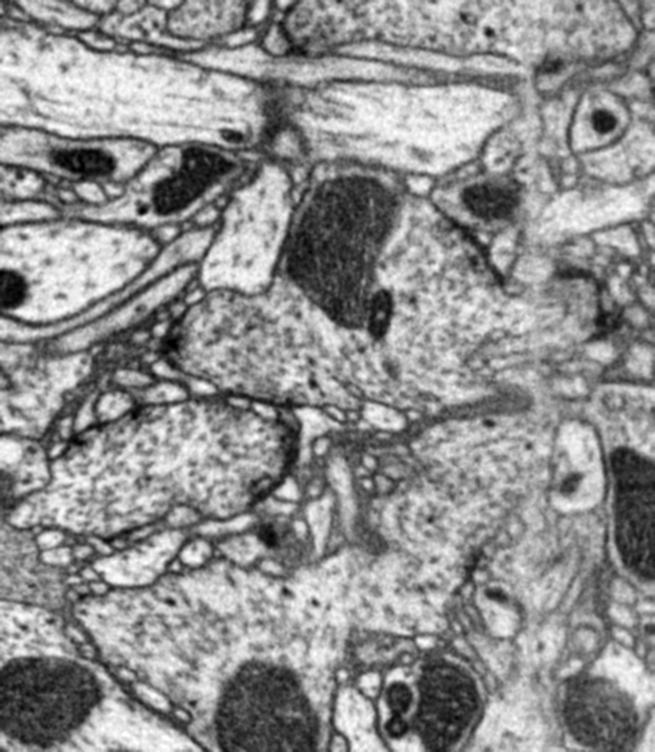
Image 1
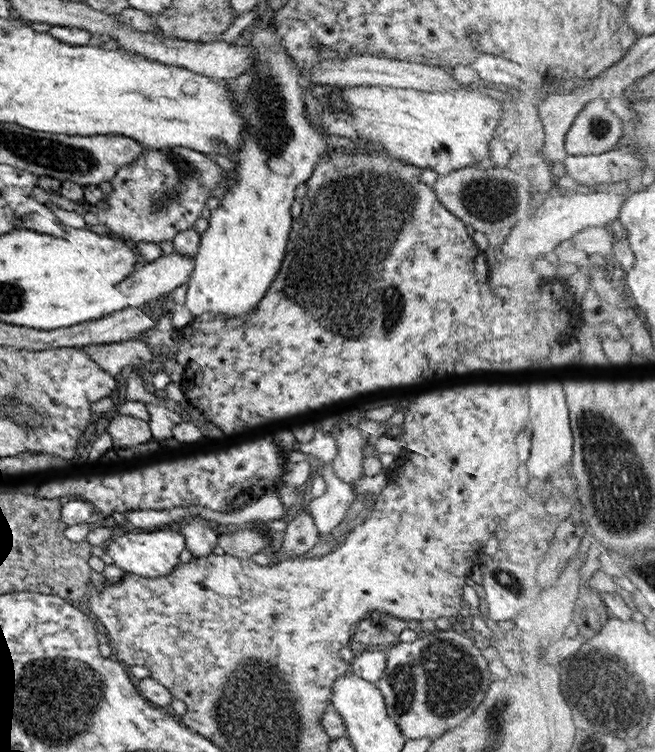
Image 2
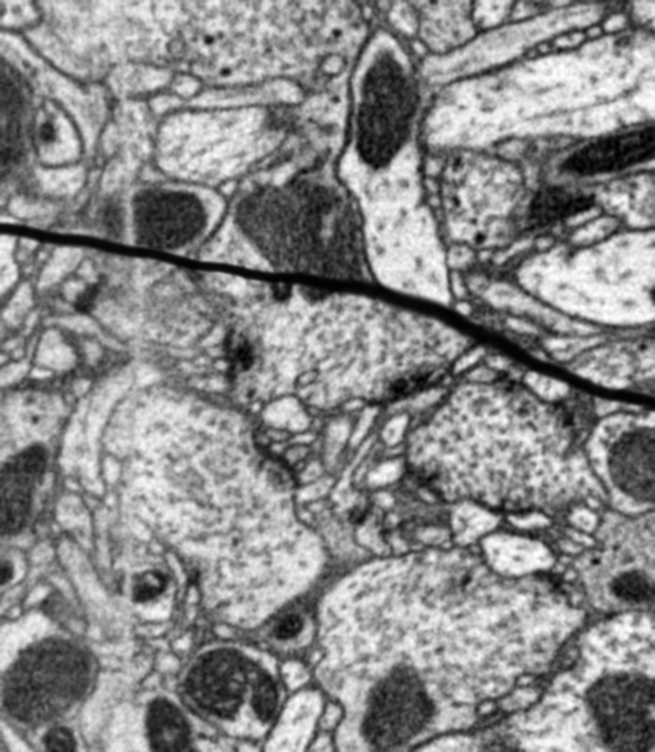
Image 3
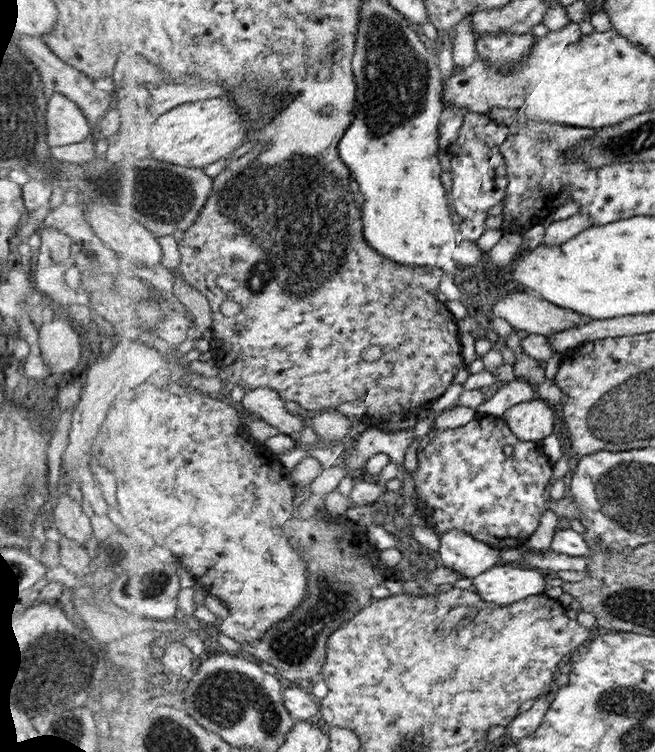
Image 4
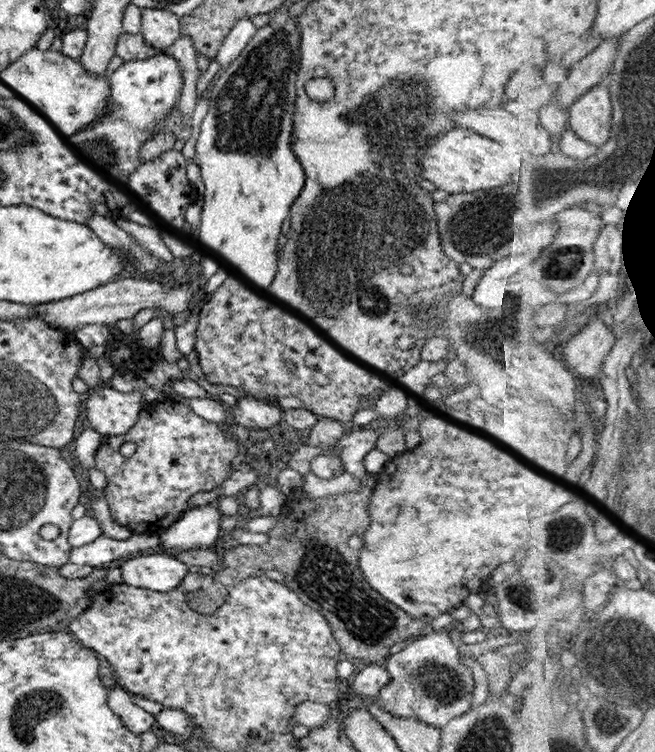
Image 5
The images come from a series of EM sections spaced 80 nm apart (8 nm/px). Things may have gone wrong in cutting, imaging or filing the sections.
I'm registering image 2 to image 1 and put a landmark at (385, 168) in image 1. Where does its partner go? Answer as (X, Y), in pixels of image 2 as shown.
(390, 168)

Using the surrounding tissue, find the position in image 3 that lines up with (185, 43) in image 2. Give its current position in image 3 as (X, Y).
(455, 52)

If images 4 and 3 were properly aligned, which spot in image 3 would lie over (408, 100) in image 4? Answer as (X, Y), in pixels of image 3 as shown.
(405, 124)

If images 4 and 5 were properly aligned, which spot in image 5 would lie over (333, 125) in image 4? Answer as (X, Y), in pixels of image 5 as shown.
(311, 156)

